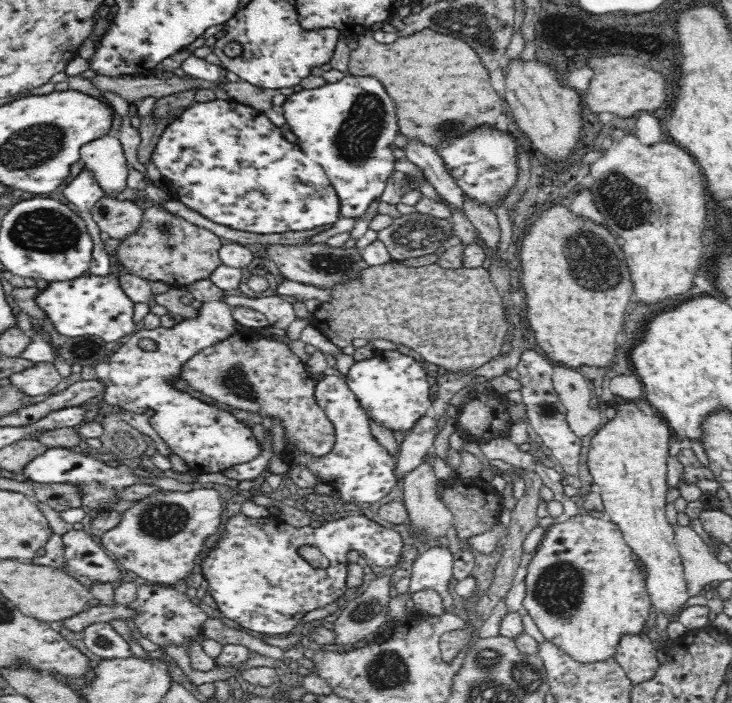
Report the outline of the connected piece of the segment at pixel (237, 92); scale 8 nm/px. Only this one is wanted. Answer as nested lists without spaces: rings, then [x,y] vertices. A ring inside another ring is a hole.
[[[240,79],[238,82],[227,81],[223,85],[224,91],[230,95],[231,99],[246,104],[258,111],[269,112],[277,109],[272,103],[272,98],[278,93],[258,86],[254,86],[245,80]]]

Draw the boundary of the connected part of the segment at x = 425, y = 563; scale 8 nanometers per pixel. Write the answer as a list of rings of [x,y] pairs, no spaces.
[[[432,546],[409,565],[412,569],[410,592],[424,589],[436,590],[442,597],[445,610],[452,606],[453,597],[448,586],[453,580],[454,562],[448,547]]]

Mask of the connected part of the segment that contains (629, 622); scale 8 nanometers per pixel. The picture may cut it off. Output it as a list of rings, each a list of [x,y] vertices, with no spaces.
[[[589,514],[586,516],[577,515],[564,517],[546,529],[546,534],[544,534],[542,542],[540,542],[540,545],[534,551],[534,558],[532,558],[528,566],[528,574],[524,581],[527,593],[523,600],[527,614],[532,617],[539,630],[545,635],[546,640],[580,663],[595,663],[608,658],[614,658],[616,648],[618,648],[622,636],[626,636],[625,634],[646,632],[647,627],[644,627],[644,624],[646,624],[648,617],[651,618],[654,616],[656,608],[651,606],[651,600],[647,593],[646,571],[642,572],[642,570],[640,570],[640,566],[636,564],[636,556],[632,553],[632,548],[628,547],[617,525],[610,522],[605,517],[593,518]]]

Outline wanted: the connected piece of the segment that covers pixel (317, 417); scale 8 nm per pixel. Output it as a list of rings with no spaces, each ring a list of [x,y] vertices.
[[[296,318],[287,328],[287,335],[283,339],[274,340],[240,329],[234,336],[228,336],[222,342],[216,342],[204,350],[197,352],[180,368],[180,379],[192,384],[192,390],[198,390],[210,398],[216,398],[220,404],[228,404],[234,408],[258,412],[264,416],[277,417],[281,420],[285,429],[284,441],[286,445],[292,445],[294,451],[302,451],[314,457],[327,455],[336,446],[337,435],[335,425],[321,406],[317,405],[314,389],[316,381],[312,380],[310,374],[305,370],[305,362],[296,356],[291,350],[290,344],[300,339],[300,332],[304,327],[310,325],[309,320]]]

